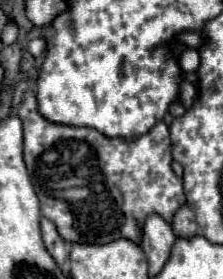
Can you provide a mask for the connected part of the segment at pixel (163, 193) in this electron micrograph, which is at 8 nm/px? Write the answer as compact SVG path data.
M33 93L23 97L17 109L25 131L25 163L31 175L33 189L41 201L41 213L51 219L65 241L103 245L115 239L131 239L141 243L143 217L149 213L161 215L165 221L173 219L173 213L185 203L183 181L171 169L171 141L165 121L157 121L145 135L137 139L105 137L91 127L73 127L47 121L37 109L37 97Z

